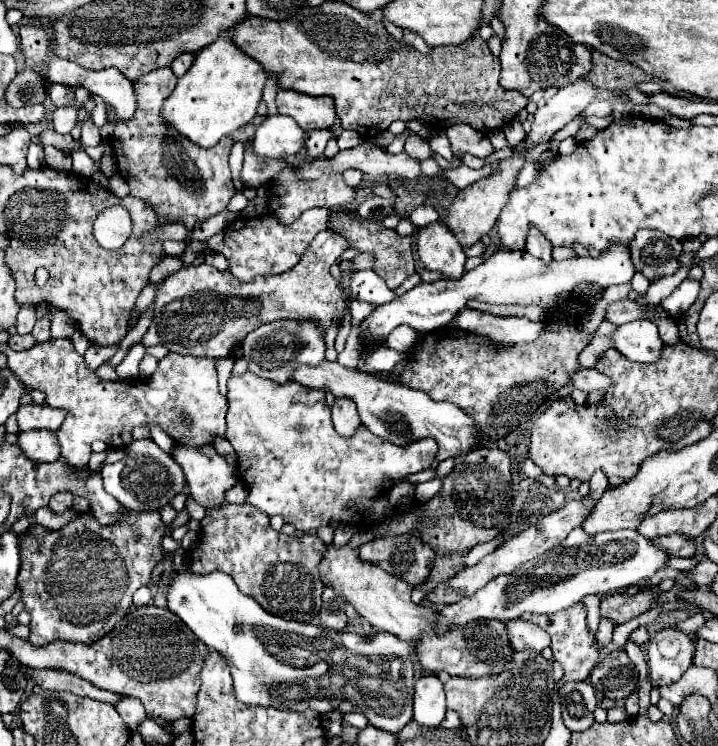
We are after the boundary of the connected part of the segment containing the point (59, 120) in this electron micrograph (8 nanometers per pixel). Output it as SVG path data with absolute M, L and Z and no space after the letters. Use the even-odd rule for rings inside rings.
M64 107L64 109L56 109L52 113L52 123L54 123L54 131L60 135L66 135L72 131L72 127L76 125L76 115L78 115L80 107Z

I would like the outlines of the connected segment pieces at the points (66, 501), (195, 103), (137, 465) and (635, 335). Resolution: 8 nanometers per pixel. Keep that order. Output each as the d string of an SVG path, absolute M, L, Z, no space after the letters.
M56 493L52 499L50 499L50 503L48 503L48 507L54 511L54 513L64 513L66 509L70 509L72 507L72 495L70 493Z
M220 35L212 45L200 49L190 71L178 79L174 93L164 101L164 119L198 147L214 147L220 137L230 135L256 117L266 79L268 73L256 59L236 47L232 37Z
M136 439L128 449L124 449L124 457L114 465L104 465L100 469L104 479L104 489L116 497L128 511L158 511L162 505L172 503L172 499L182 493L186 487L186 477L176 465L176 461L164 453L152 439Z
M634 321L620 325L614 333L614 347L628 357L630 361L638 363L652 363L660 357L664 343L658 337L658 327L652 321Z

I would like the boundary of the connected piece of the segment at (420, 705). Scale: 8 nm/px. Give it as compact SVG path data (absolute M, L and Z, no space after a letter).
M424 675L414 687L414 719L424 727L438 727L446 713L442 683L436 675Z

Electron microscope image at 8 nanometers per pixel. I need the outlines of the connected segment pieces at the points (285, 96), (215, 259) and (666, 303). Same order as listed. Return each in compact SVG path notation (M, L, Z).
M280 89L276 95L278 113L290 115L304 131L330 129L336 119L332 97L310 97L298 91Z
M216 252L205 256L205 263L216 267L220 271L226 271L228 267L228 261L224 255Z
M684 279L660 305L672 315L672 317L680 317L698 297L700 291L700 283L692 281L692 279Z

